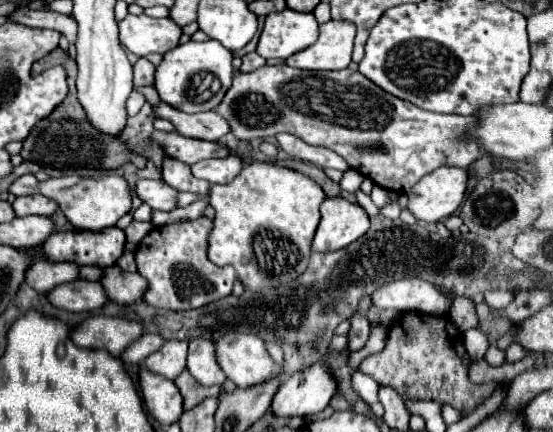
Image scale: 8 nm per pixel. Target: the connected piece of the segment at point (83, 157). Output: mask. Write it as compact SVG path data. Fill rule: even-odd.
M62 48L52 50L50 54L46 54L40 62L34 62L32 66L32 76L40 74L44 68L62 64L68 72L68 96L66 100L46 118L42 118L28 134L28 138L22 142L22 152L20 156L24 160L36 162L44 168L56 168L62 172L70 172L70 170L78 170L78 168L98 168L98 170L114 170L120 168L126 162L132 162L136 168L144 168L146 166L146 158L132 152L126 142L120 136L108 136L108 134L100 134L100 130L96 130L92 124L88 124L88 118L84 114L84 108L80 106L78 98L76 98L76 62L70 54L66 54Z

